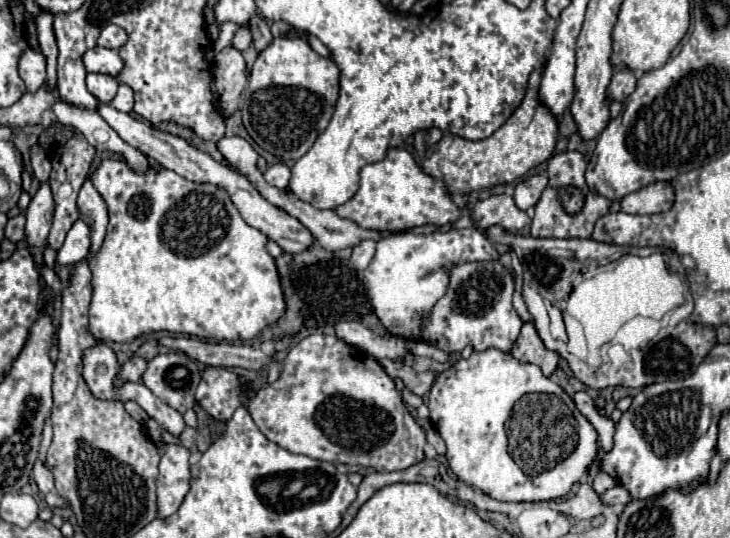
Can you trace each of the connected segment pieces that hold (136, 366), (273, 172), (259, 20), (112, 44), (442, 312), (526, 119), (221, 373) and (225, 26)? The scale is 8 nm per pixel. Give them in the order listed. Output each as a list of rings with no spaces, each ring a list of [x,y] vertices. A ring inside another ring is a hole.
[[[133,357],[133,359],[129,359],[129,361],[121,367],[119,377],[117,377],[117,383],[121,383],[121,381],[139,381],[141,375],[145,373],[145,369],[147,369],[147,359],[143,359],[143,357]]]
[[[277,163],[277,165],[271,165],[269,171],[263,175],[265,181],[273,187],[279,187],[279,189],[285,189],[287,183],[289,183],[289,177],[291,177],[291,171],[285,163]]]
[[[253,17],[249,23],[251,23],[253,45],[255,45],[255,49],[261,53],[267,45],[271,45],[271,43],[273,43],[271,29],[269,29],[269,25],[265,23],[265,19],[263,19],[263,17]]]
[[[107,25],[101,35],[99,35],[99,41],[97,41],[101,47],[107,47],[107,49],[119,49],[121,45],[127,43],[127,33],[123,29],[119,29],[117,25]]]
[[[479,261],[453,265],[447,275],[447,293],[433,305],[429,315],[421,315],[419,337],[449,353],[459,353],[467,345],[475,351],[499,349],[509,353],[523,325],[513,309],[515,279],[511,271],[501,261]]]
[[[537,67],[527,85],[527,93],[521,101],[521,105],[515,109],[515,113],[501,125],[491,137],[483,141],[467,141],[455,135],[443,135],[443,139],[435,145],[431,145],[425,153],[425,159],[421,161],[421,169],[431,175],[443,179],[447,191],[451,195],[467,195],[471,191],[489,189],[495,185],[509,185],[515,179],[523,177],[529,169],[543,163],[547,157],[551,157],[557,141],[559,125],[543,109],[539,103],[537,91],[539,91],[539,79],[541,79],[541,67]]]
[[[207,367],[195,397],[213,419],[225,423],[241,405],[241,385],[235,373],[221,367]]]
[[[225,22],[221,25],[219,37],[215,42],[214,47],[209,50],[213,51],[213,58],[225,47],[232,46],[233,37],[239,27],[241,26],[232,22]]]

